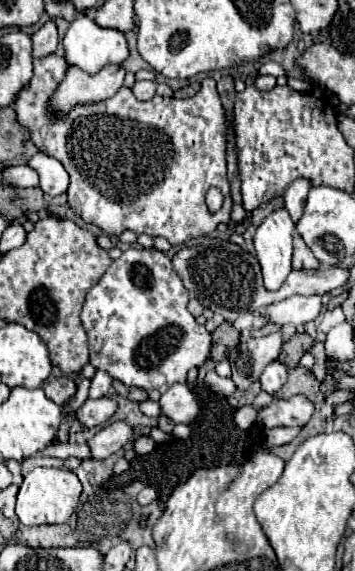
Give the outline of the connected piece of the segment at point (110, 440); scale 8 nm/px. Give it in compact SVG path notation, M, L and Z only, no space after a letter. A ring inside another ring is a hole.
M114 421L108 427L100 429L90 441L90 457L92 459L108 459L118 453L126 441L132 439L132 427L124 421Z

